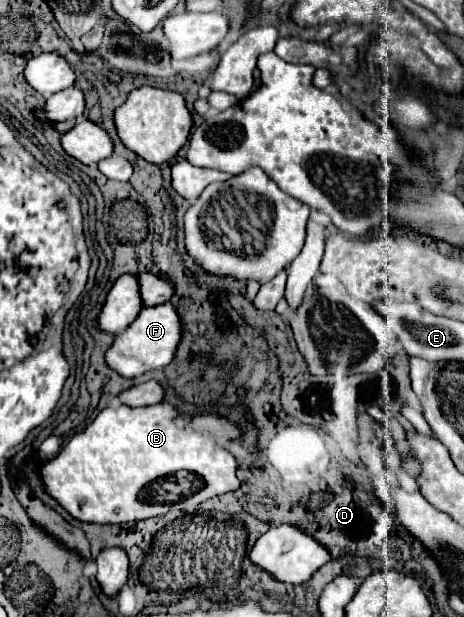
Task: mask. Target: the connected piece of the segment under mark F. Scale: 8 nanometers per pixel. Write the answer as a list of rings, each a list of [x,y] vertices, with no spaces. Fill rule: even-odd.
[[[163,303],[157,307],[143,307],[135,321],[113,341],[105,353],[105,363],[109,369],[117,371],[121,377],[139,377],[153,369],[163,369],[171,363],[177,343],[181,339],[181,323],[173,305]]]

